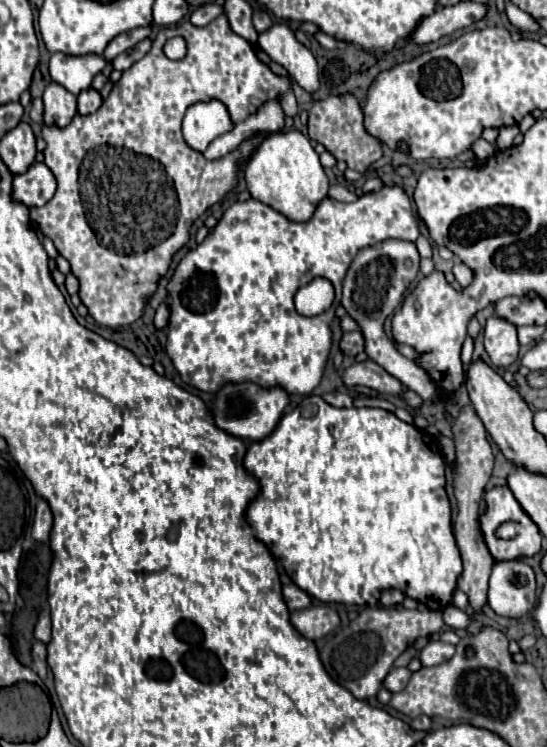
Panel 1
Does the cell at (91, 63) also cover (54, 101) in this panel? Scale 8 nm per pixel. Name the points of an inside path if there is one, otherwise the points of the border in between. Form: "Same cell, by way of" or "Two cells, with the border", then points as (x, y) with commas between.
Two cells, with the border (51, 80), (53, 82), (57, 82), (57, 84), (61, 84), (61, 86), (64, 86), (67, 90), (69, 90), (69, 92), (72, 92), (76, 97)

